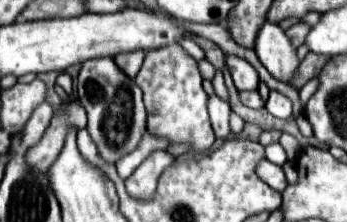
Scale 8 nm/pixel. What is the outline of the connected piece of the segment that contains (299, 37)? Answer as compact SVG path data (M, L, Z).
M297 22L297 24L295 24L295 26L291 26L285 34L287 34L287 38L291 40L293 48L299 48L299 46L305 42L307 32L309 32L309 26L307 26L307 24L303 24L303 22Z

